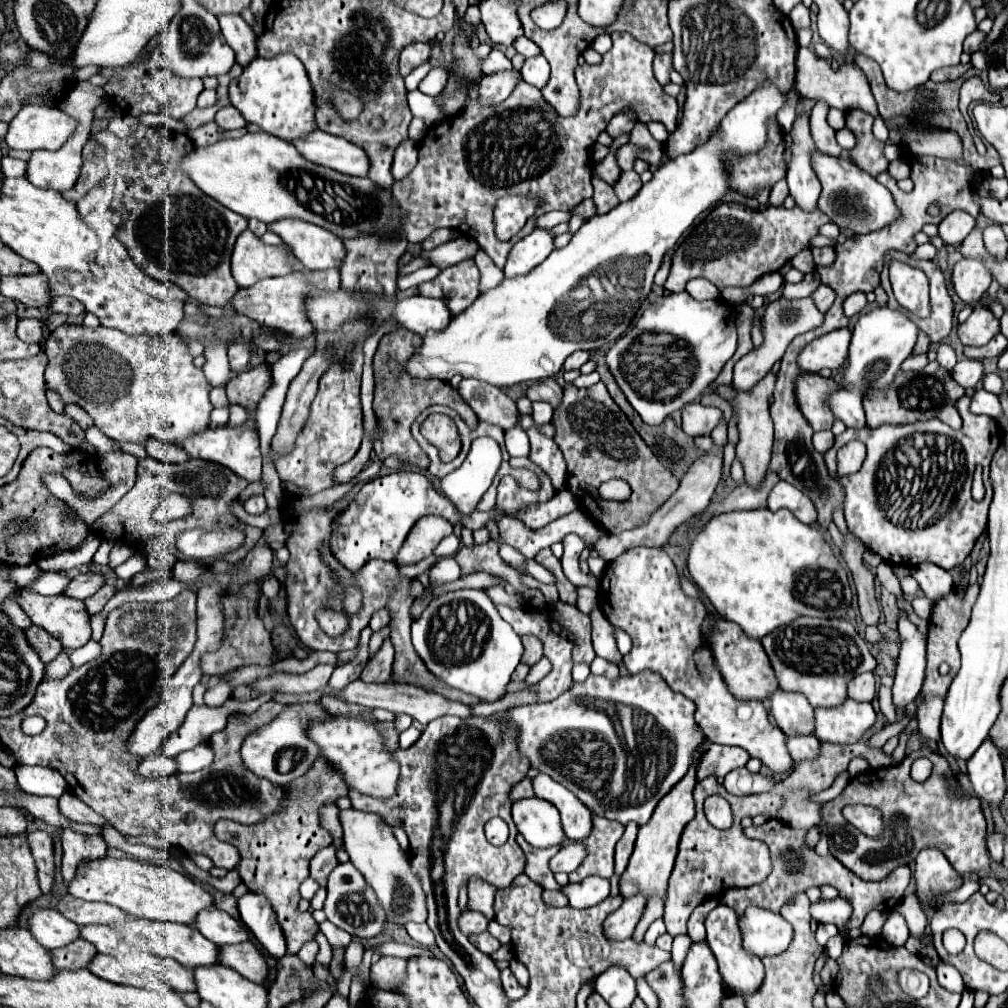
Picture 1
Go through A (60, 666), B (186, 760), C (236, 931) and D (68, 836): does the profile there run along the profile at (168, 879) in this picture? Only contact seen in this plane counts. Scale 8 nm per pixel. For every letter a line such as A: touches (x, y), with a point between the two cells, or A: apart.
A: apart
B: apart
C: touches (200, 913)
D: touches (94, 859)

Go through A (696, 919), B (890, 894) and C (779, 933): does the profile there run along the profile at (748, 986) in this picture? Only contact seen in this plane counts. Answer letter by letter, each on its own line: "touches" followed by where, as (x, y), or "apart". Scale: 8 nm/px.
A: touches (705, 919)
B: touches (730, 907)
C: touches (741, 942)

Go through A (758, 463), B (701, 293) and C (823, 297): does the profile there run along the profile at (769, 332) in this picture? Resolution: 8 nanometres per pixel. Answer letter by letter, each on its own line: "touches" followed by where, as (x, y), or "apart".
A: touches (755, 385)
B: apart
C: touches (814, 305)

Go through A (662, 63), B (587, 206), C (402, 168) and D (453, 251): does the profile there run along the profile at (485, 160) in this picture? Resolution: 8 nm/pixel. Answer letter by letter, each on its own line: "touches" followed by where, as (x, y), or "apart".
A: touches (653, 71)
B: touches (579, 202)
C: touches (414, 166)
D: touches (472, 238)

